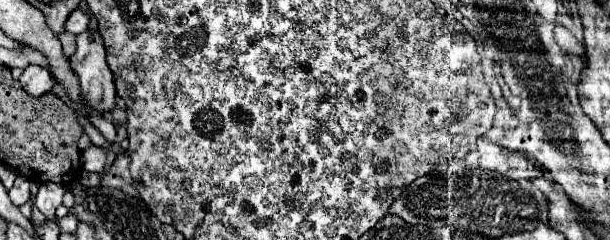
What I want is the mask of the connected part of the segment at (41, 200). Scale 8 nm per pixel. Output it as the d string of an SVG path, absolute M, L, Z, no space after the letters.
M43 183L43 185L39 185L37 197L35 197L35 207L37 207L47 219L55 219L55 209L61 205L63 193L65 193L65 187L63 187L63 185Z

